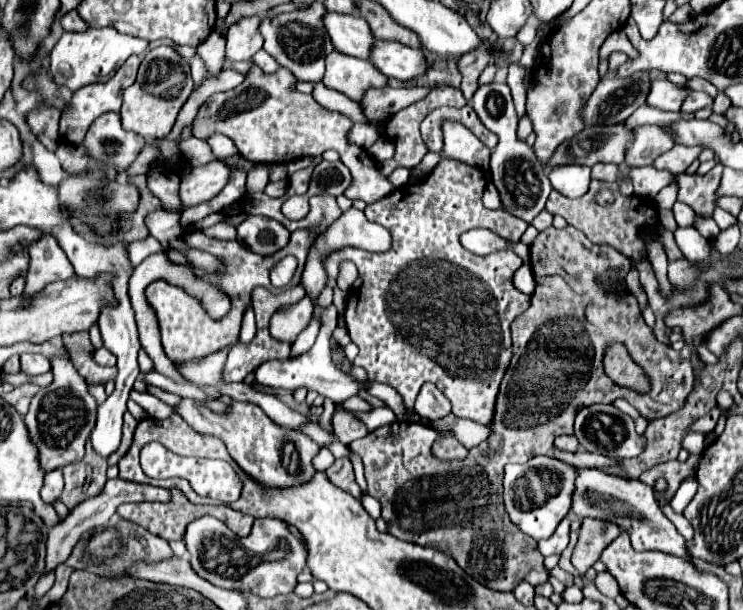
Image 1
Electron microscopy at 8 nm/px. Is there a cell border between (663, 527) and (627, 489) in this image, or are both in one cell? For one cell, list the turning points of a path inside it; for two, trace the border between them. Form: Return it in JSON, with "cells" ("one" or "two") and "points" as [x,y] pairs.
{"cells":"one","points":[[643,508]]}

